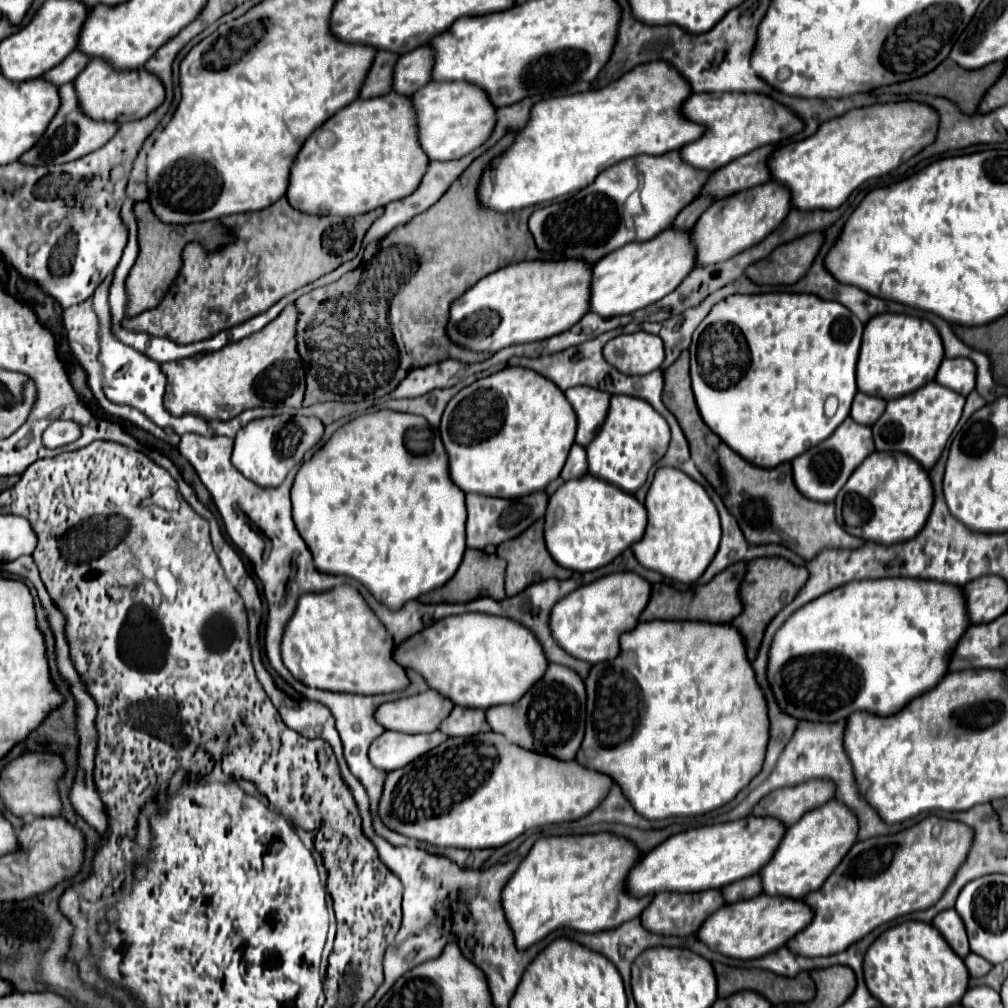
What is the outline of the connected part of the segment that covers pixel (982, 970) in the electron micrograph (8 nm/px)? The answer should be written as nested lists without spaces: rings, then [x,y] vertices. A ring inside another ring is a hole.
[[[970,953],[966,959],[964,959],[966,967],[968,967],[968,973],[970,977],[984,977],[990,969],[992,969],[992,963],[988,963],[984,957],[976,955],[976,953]]]

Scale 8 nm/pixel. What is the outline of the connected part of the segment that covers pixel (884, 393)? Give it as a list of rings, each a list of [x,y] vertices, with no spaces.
[[[882,313],[866,323],[856,367],[856,383],[858,389],[866,395],[874,395],[886,401],[896,399],[914,393],[916,389],[932,381],[942,359],[942,341],[936,327],[930,321],[910,315]]]

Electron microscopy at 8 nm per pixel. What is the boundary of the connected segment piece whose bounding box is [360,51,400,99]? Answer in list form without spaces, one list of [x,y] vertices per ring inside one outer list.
[[[378,51],[376,59],[374,59],[374,65],[372,65],[364,85],[362,85],[362,91],[360,91],[362,99],[378,97],[378,95],[384,95],[384,93],[392,91],[392,69],[394,69],[398,57],[400,55],[396,55],[396,53]]]

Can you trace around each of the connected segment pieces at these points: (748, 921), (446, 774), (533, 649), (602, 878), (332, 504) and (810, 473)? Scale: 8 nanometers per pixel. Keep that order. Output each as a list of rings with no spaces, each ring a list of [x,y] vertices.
[[[758,895],[748,901],[738,901],[714,913],[698,931],[698,937],[714,951],[734,957],[734,959],[756,959],[766,953],[780,949],[786,941],[790,941],[808,921],[812,921],[814,913],[802,899],[790,897],[770,897]]]
[[[478,733],[472,737],[450,737],[410,765],[390,771],[380,799],[380,817],[386,827],[406,837],[440,847],[490,849],[502,847],[524,831],[548,823],[574,821],[588,815],[614,785],[612,777],[582,767],[576,759],[560,761],[552,755],[522,749],[500,733]]]
[[[466,613],[466,615],[440,619],[438,623],[426,627],[424,631],[400,643],[394,649],[394,659],[402,667],[412,667],[414,671],[418,671],[432,689],[444,693],[444,697],[448,697],[456,705],[466,705],[476,709],[490,709],[492,705],[520,701],[520,697],[546,673],[548,667],[544,649],[528,627],[518,625],[518,621],[512,621],[508,617],[498,617],[488,613]]]
[[[614,833],[564,835],[564,837],[538,839],[502,891],[502,907],[514,931],[516,947],[526,949],[536,941],[540,941],[542,937],[546,937],[550,931],[556,931],[560,927],[596,933],[604,929],[614,929],[624,921],[638,917],[650,905],[652,897],[632,897],[626,891],[624,879],[640,859],[642,859],[642,851],[630,839],[618,837]]]
[[[382,409],[382,411],[376,411],[376,413],[360,415],[360,417],[348,421],[346,425],[342,425],[340,429],[334,431],[334,435],[312,455],[312,459],[306,461],[298,469],[298,473],[294,477],[294,485],[292,485],[292,517],[294,517],[294,523],[296,523],[296,529],[300,533],[300,537],[306,541],[306,545],[308,545],[312,557],[314,557],[316,569],[320,569],[322,573],[346,575],[346,577],[352,577],[352,579],[360,581],[388,609],[400,609],[404,603],[420,597],[420,595],[424,595],[432,589],[438,589],[446,581],[450,581],[452,575],[456,573],[456,569],[460,567],[462,555],[466,550],[465,493],[460,487],[456,487],[454,481],[450,479],[448,455],[446,455],[446,449],[442,445],[438,429],[434,429],[426,423],[428,421],[420,415],[398,413],[398,411],[392,411],[392,409]]]
[[[850,417],[832,433],[832,437],[824,439],[820,445],[814,445],[812,449],[808,449],[806,453],[802,453],[800,457],[796,457],[792,461],[792,477],[794,477],[794,485],[796,489],[812,499],[812,501],[820,501],[820,503],[830,503],[836,499],[838,491],[844,487],[844,483],[848,481],[848,477],[852,475],[852,471],[870,455],[874,453],[874,441],[872,441],[872,431],[866,425],[858,425],[856,421],[852,421]]]

